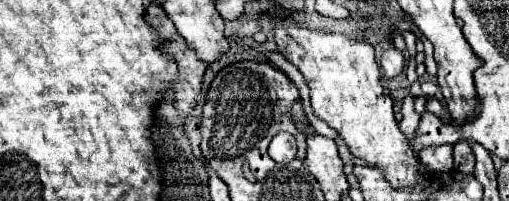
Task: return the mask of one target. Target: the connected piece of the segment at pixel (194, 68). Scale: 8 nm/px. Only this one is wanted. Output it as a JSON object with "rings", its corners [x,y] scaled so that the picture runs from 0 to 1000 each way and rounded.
{"rings":[[[348,169],[340,199],[320,209],[320,259],[336,269],[352,338],[352,388],[340,408],[344,537],[363,577],[375,557],[375,527],[391,488],[391,428],[407,318],[383,279],[375,239],[363,229],[363,199]]]}

